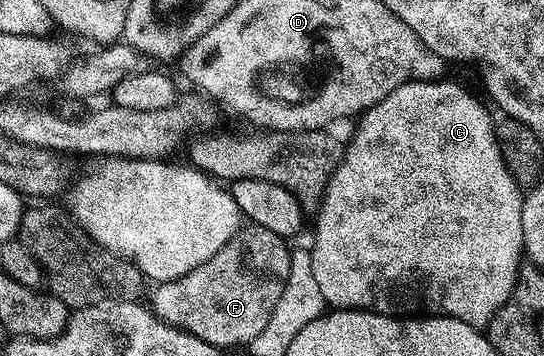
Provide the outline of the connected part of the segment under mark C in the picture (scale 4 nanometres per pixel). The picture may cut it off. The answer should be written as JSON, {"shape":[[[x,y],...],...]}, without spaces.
{"shape":[[[415,81],[413,83],[405,83],[400,85],[392,93],[388,93],[388,97],[384,97],[384,101],[380,101],[374,107],[369,107],[367,111],[362,112],[357,120],[358,128],[354,131],[350,143],[345,144],[344,154],[342,156],[342,164],[332,173],[332,177],[326,186],[326,192],[322,198],[322,205],[316,212],[318,218],[318,228],[314,231],[314,245],[309,248],[312,257],[312,271],[316,275],[316,281],[320,285],[320,291],[323,293],[323,301],[334,309],[353,309],[355,311],[375,311],[378,315],[392,315],[395,317],[405,316],[407,313],[429,313],[434,317],[449,317],[451,319],[459,319],[465,323],[470,323],[473,327],[479,329],[485,328],[493,319],[494,314],[504,306],[508,301],[508,297],[512,293],[512,289],[518,280],[518,272],[524,263],[524,252],[522,242],[524,241],[524,228],[521,220],[521,205],[524,196],[523,188],[520,186],[514,174],[511,173],[509,165],[506,163],[505,157],[502,156],[502,145],[498,141],[496,134],[495,120],[490,120],[490,115],[486,112],[486,107],[473,95],[470,91],[465,91],[458,83],[442,83],[443,81]]]}

